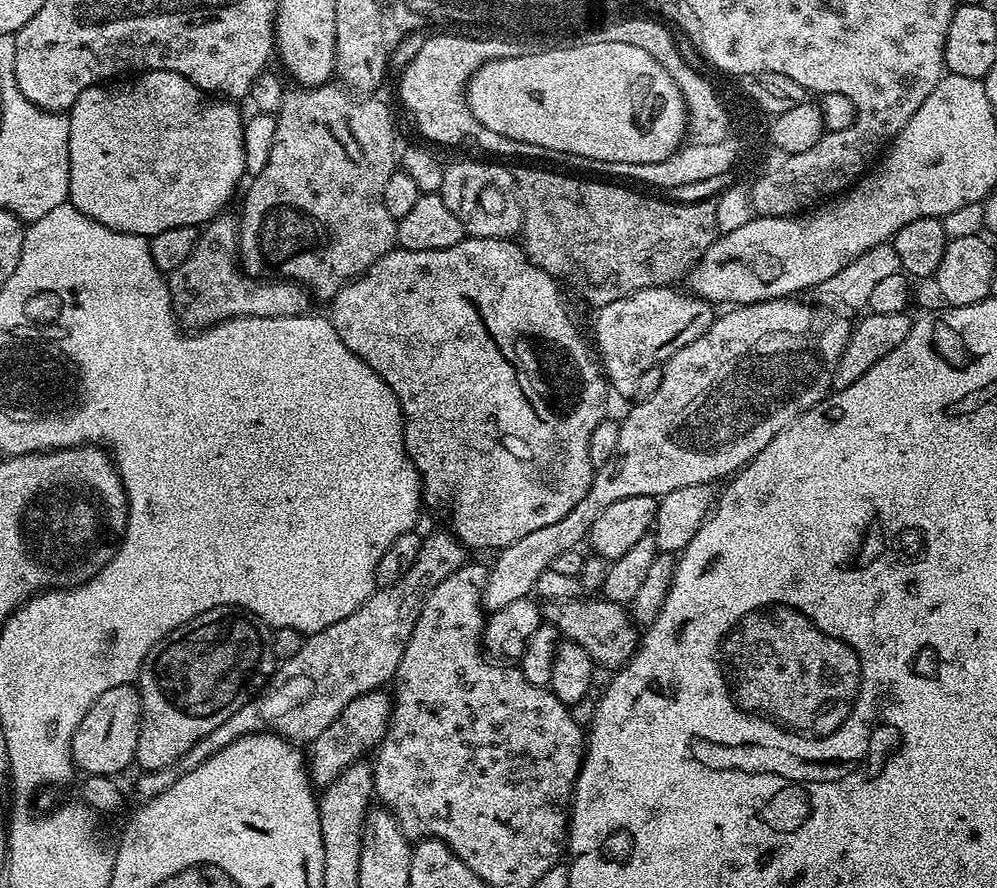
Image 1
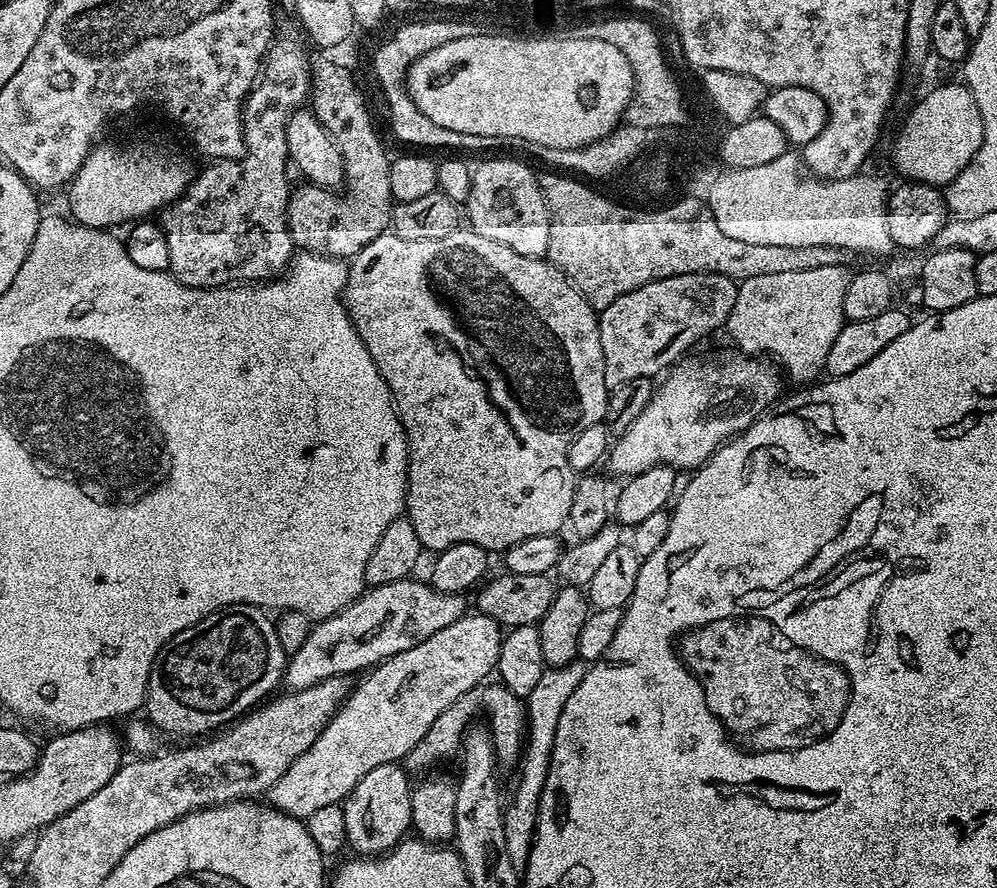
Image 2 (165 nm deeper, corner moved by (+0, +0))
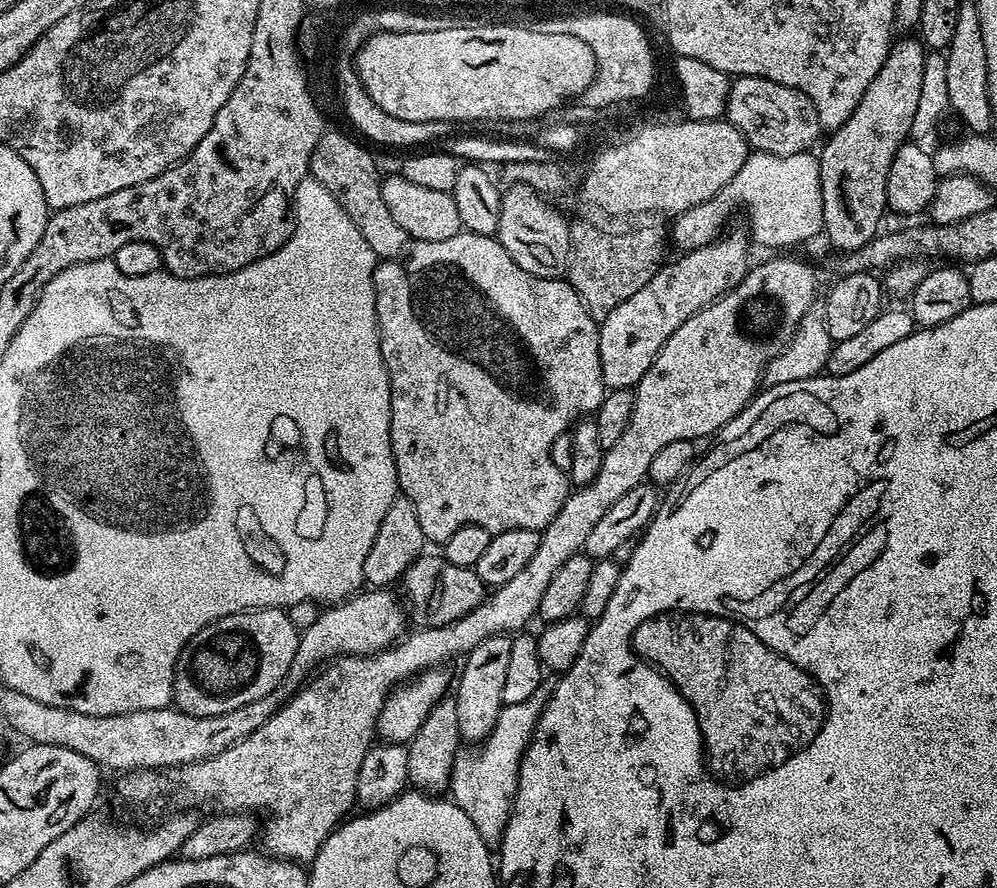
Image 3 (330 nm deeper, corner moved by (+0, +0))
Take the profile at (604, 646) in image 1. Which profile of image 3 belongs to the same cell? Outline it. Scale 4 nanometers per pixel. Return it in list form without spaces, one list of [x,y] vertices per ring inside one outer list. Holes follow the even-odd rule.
[[[443,555],[420,557],[404,571],[402,585],[408,595],[406,608],[410,620],[416,628],[437,628],[446,626],[483,604],[486,599],[486,586],[478,578],[475,568],[454,566],[454,562],[445,560]]]

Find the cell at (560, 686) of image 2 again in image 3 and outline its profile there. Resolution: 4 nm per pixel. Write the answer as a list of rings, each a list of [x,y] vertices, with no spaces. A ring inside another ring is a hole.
[[[541,686],[522,702],[506,704],[498,714],[494,730],[479,745],[480,756],[460,750],[454,758],[450,796],[463,810],[466,818],[474,822],[474,830],[482,834],[482,842],[490,846],[499,845],[512,813],[512,803],[516,797],[520,760],[532,740],[538,718],[546,706],[550,692]]]

